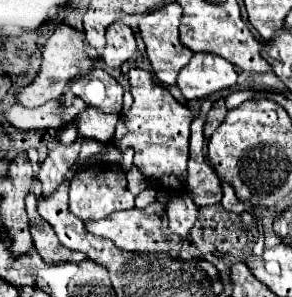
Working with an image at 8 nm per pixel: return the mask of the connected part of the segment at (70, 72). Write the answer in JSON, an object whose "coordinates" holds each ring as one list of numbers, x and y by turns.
{"coordinates":[[59,24,59,28,49,36,47,44,43,46,43,64,41,64,37,78,33,80,33,84,29,84,27,88,23,88,17,94,17,100,27,108,43,106,49,100,61,100,67,82,71,82,75,76,81,76,81,74,87,74,89,70,93,70,97,62,99,62,99,56,85,40,83,30,77,30,69,24]]}

